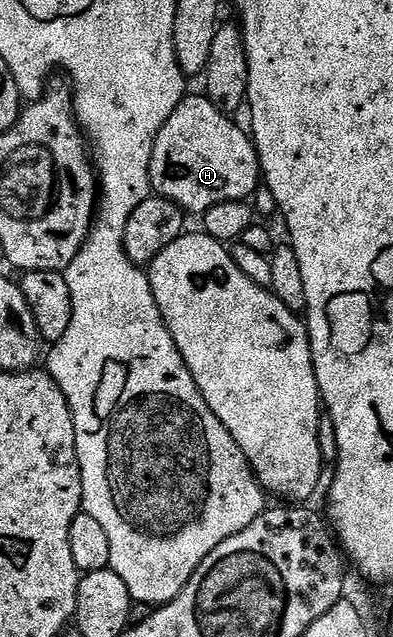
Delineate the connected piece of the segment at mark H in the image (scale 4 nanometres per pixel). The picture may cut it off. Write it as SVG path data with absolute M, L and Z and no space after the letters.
M186 95L171 111L171 119L163 123L159 135L155 139L155 147L151 151L151 171L149 184L152 192L158 197L166 197L177 202L180 209L186 214L203 215L211 207L219 203L250 200L249 196L256 191L257 185L262 184L261 157L253 143L252 136L245 133L233 122L234 118L227 113L221 113L209 102L208 96L193 97Z

